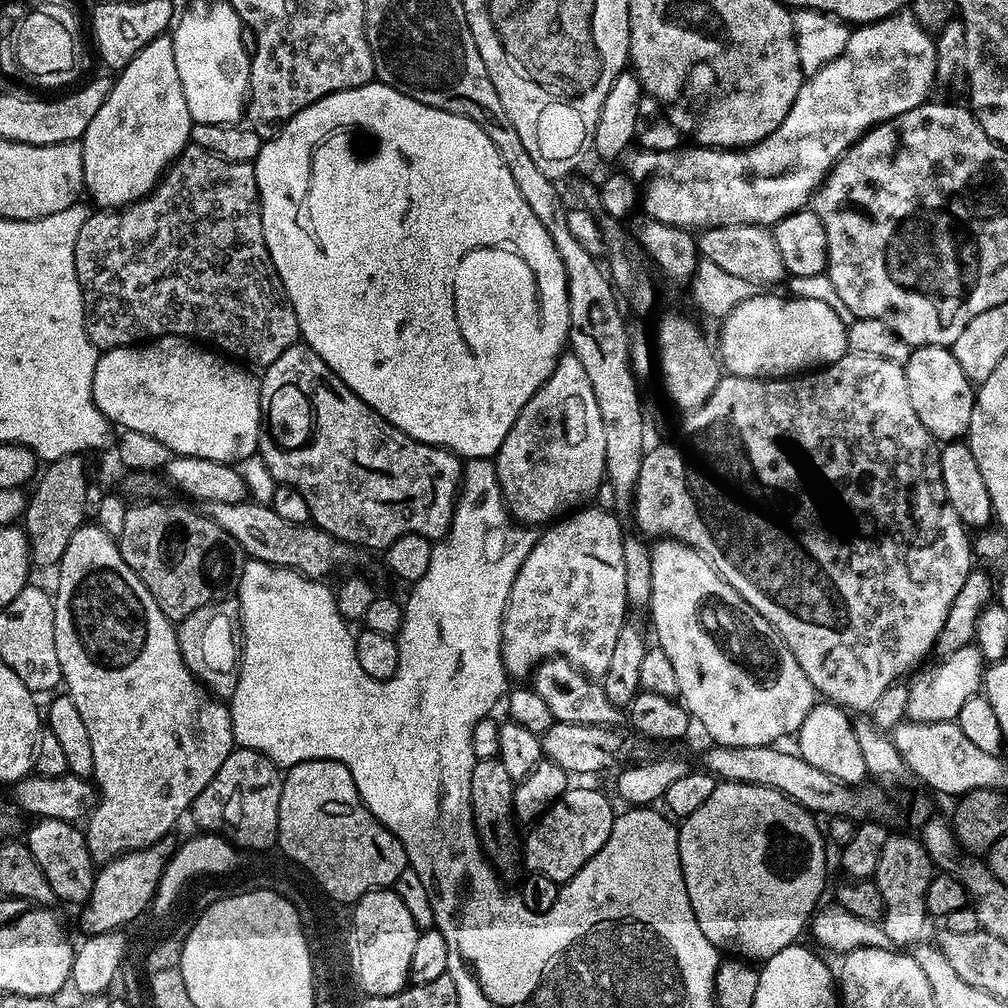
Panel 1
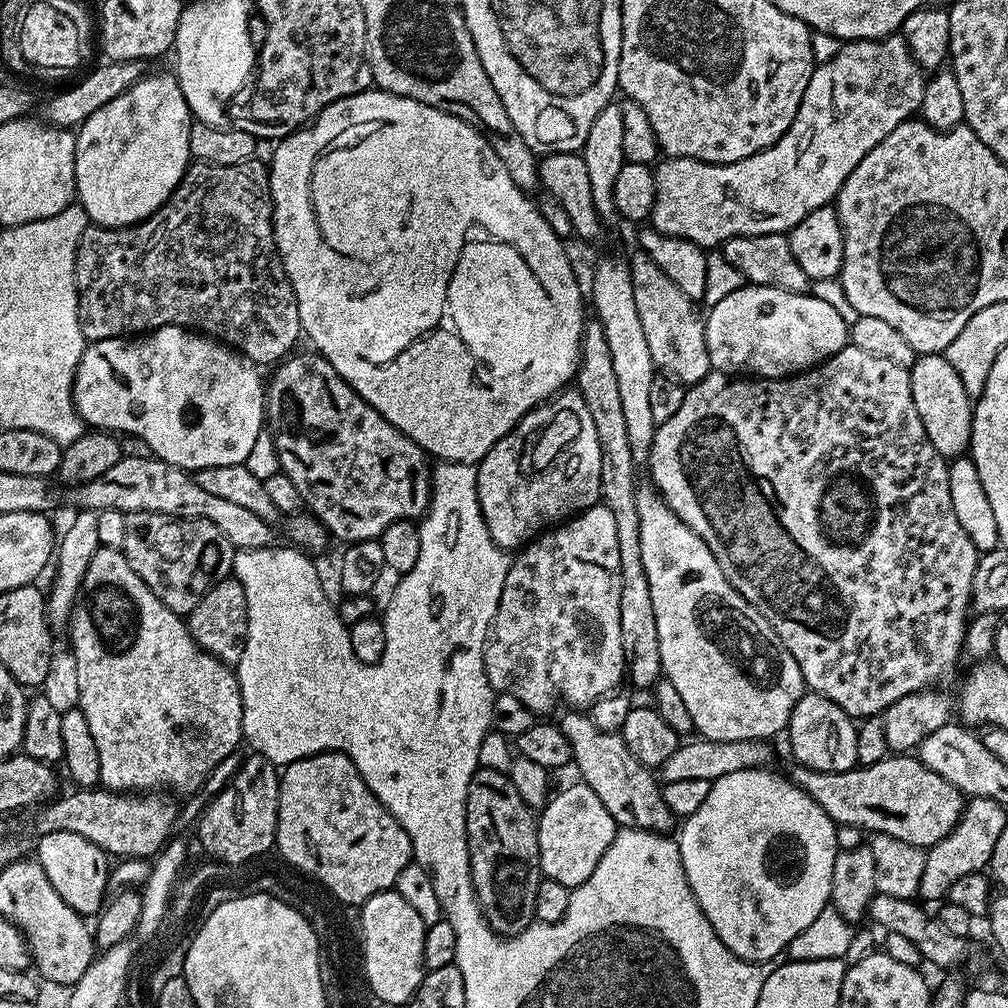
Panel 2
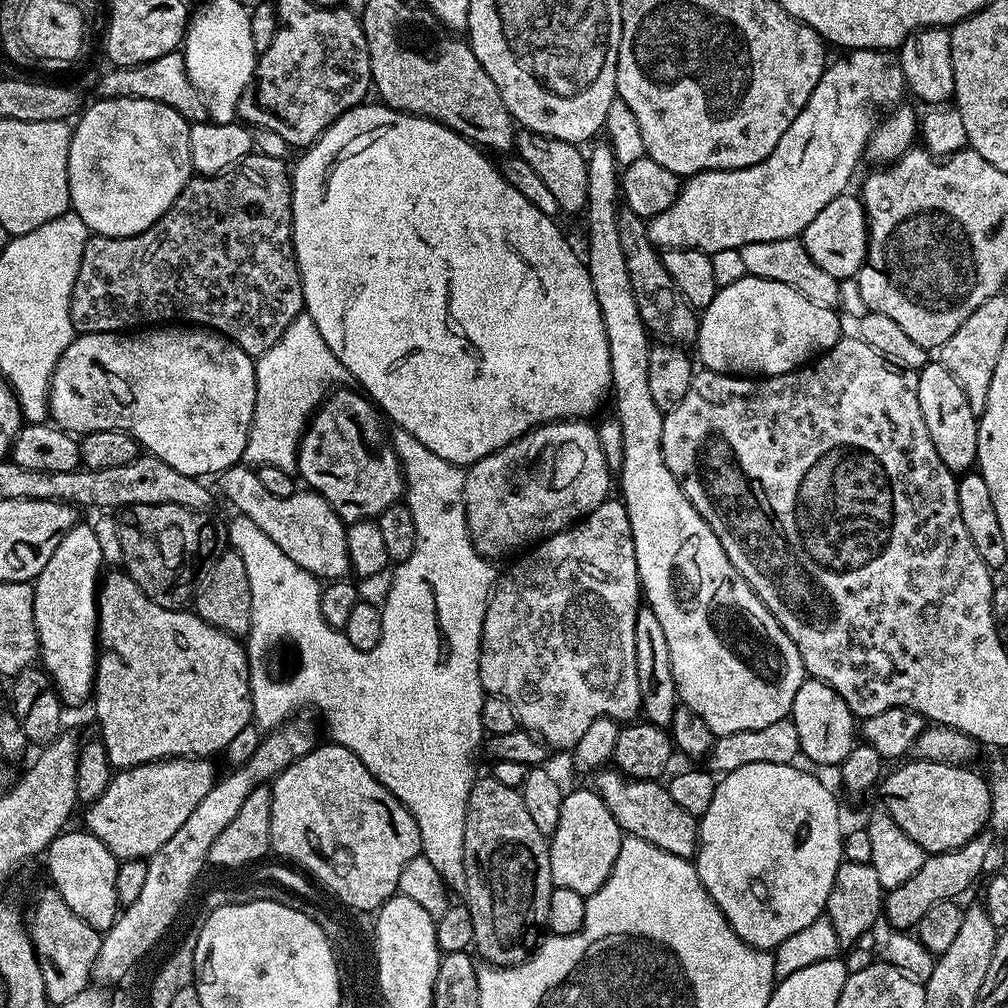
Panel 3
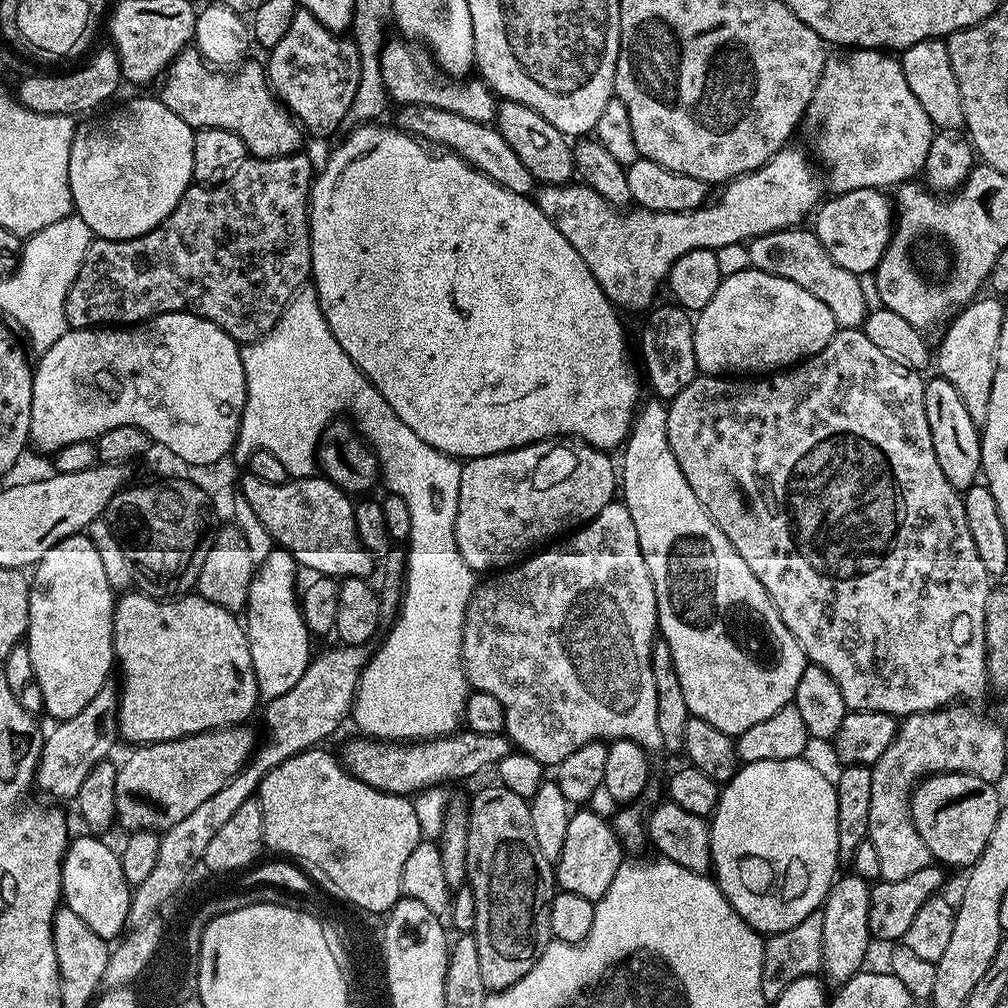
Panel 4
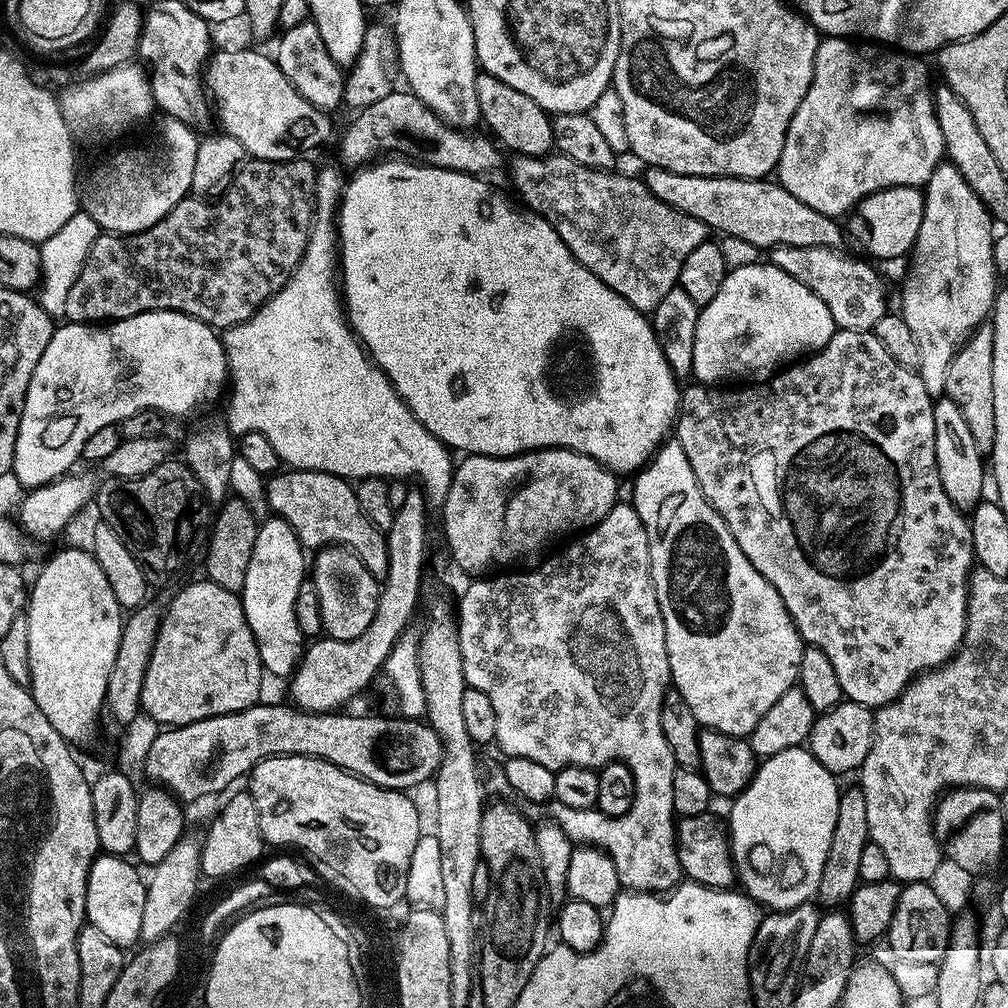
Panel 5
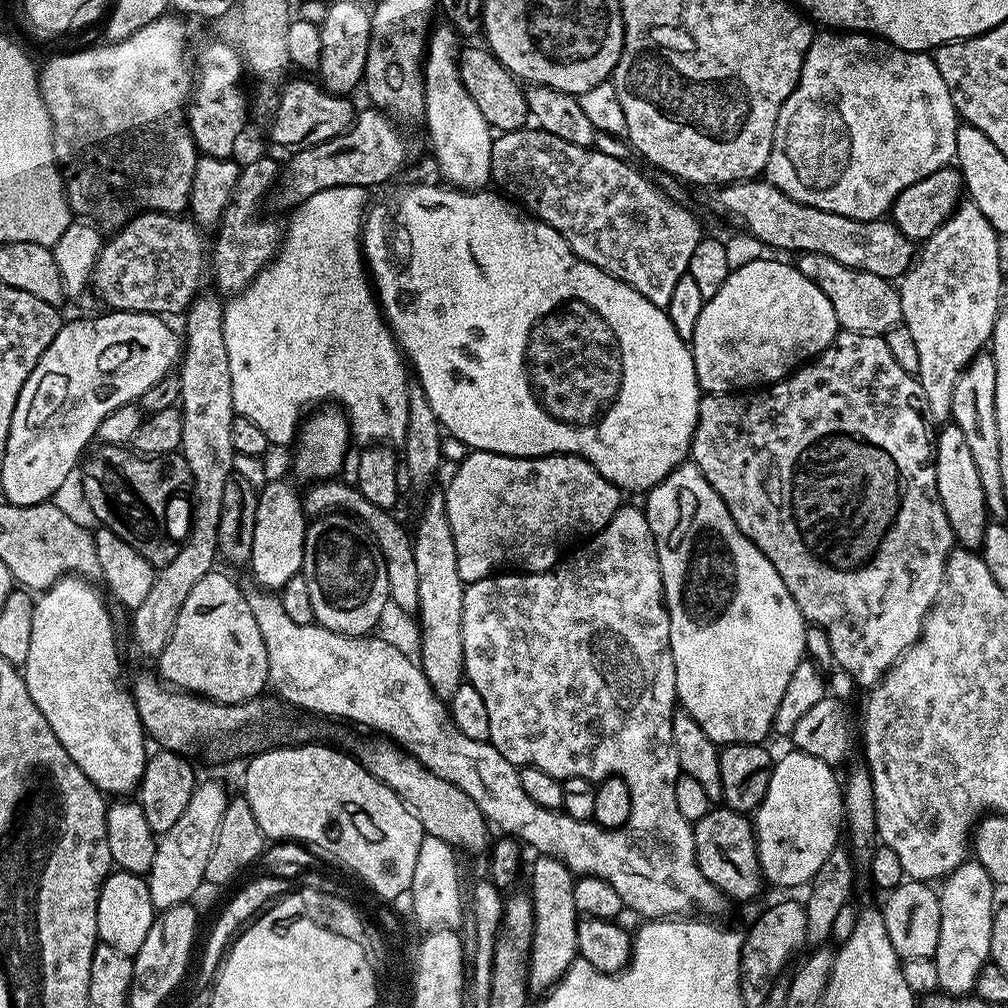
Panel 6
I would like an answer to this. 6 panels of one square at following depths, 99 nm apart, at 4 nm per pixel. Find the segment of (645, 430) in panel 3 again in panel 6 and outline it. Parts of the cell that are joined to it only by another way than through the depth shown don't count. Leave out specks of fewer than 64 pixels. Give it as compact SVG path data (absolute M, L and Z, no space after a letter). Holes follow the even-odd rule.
M685 462L678 465L666 479L658 482L658 486L654 486L646 493L646 500L648 500L648 504L646 503L648 525L656 543L658 566L662 570L664 604L668 608L670 618L670 650L674 658L676 698L679 707L683 711L689 712L694 718L694 722L698 722L698 726L702 726L706 738L710 738L718 746L758 744L767 741L768 732L770 736L773 731L772 722L774 714L778 710L778 702L782 702L782 694L786 694L786 685L790 683L790 674L794 674L794 666L798 666L798 662L805 659L806 656L804 646L806 621L803 614L798 610L790 590L786 590L786 582L782 582L782 574L778 574L778 570L774 570L770 558L766 558L766 554L762 554L762 550L758 550L758 546L754 546L754 542L750 542L750 538L746 538L746 534L742 534L738 530L730 510L726 510L726 502L722 502L722 498L714 490L714 486L710 486L710 482L706 482L702 470L698 470L696 464Z

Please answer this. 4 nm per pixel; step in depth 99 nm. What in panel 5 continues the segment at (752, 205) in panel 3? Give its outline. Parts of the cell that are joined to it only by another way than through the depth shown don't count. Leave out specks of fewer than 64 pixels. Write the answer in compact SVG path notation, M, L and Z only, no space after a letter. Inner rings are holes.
M559 154L516 156L513 161L512 180L520 191L519 199L537 216L550 222L578 263L586 266L590 274L606 282L614 294L626 298L626 302L630 302L630 306L639 312L655 313L659 304L667 301L680 283L682 262L686 262L690 250L709 239L710 230L705 224L654 198L643 179L619 176L616 170L587 168L569 156Z

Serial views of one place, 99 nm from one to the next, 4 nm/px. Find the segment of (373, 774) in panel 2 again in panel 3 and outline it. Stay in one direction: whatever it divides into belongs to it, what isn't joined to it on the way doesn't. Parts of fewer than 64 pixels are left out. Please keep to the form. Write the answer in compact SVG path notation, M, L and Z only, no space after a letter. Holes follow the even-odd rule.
M396 428L391 433L390 439L392 449L396 451L396 456L400 460L400 467L404 470L406 503L410 514L414 514L416 541L414 542L414 554L410 554L410 558L399 561L395 565L396 573L392 576L392 589L388 592L388 601L382 604L382 638L378 642L378 646L374 646L374 650L363 652L353 648L347 653L349 656L344 656L341 660L328 660L330 629L322 618L321 581L306 570L302 570L302 566L298 566L298 562L286 558L286 554L282 554L282 550L278 550L278 546L274 546L274 542L270 542L270 538L266 538L266 534L262 534L262 530L258 530L258 526L254 526L254 522L250 522L250 518L236 514L233 515L233 520L226 524L227 543L230 545L231 551L237 552L242 558L242 562L246 566L246 578L250 578L252 629L249 630L246 640L250 645L247 653L248 663L252 670L252 718L255 727L271 730L289 723L293 719L292 712L298 711L299 708L317 708L324 715L325 722L328 723L328 732L332 735L329 736L331 743L346 746L346 750L358 754L362 766L366 766L366 770L370 770L370 774L374 774L374 778L378 782L382 782L382 786L386 786L386 790L390 790L390 794L394 794L394 798L398 798L398 802L402 802L408 807L414 822L418 822L422 855L430 858L430 863L438 869L438 874L442 874L444 881L453 882L452 880L456 880L456 882L460 882L464 879L466 806L468 805L468 795L474 783L472 759L475 758L476 752L478 756L478 749L486 736L482 726L482 702L486 693L480 677L480 639L484 629L488 598L491 596L492 589L498 579L498 572L492 569L493 561L491 559L485 558L477 552L476 547L472 544L472 535L468 533L466 510L464 509L465 469L461 465L446 462L446 458L438 458L438 454L426 450L426 446L422 446L422 442L418 442L418 438L414 438L406 430ZM284 641L292 644L294 651L300 652L300 665L297 666L296 673L289 680L272 680L267 666L264 665L264 659L268 656L268 648Z

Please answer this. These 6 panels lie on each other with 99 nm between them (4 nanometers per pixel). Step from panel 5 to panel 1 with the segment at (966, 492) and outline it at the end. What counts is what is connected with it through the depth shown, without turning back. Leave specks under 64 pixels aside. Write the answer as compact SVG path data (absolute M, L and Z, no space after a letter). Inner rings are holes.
M922 346L913 347L910 358L904 363L906 386L910 386L910 403L918 414L922 426L938 442L951 442L967 437L970 414L974 410L976 393L974 385L962 374L951 347Z

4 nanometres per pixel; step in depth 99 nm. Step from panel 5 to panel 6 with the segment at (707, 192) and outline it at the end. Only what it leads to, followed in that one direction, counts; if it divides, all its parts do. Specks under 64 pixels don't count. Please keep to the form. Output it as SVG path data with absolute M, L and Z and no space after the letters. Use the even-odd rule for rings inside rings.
M764 178L750 180L737 180L734 184L726 184L715 189L712 200L720 212L725 212L732 220L737 220L737 225L743 226L751 236L758 238L763 244L768 244L773 250L780 248L784 252L803 254L826 254L826 258L834 258L842 266L850 266L854 270L866 270L870 274L878 274L884 280L895 281L912 267L914 259L913 241L907 240L896 225L887 219L855 220L846 218L842 214L830 214L826 210L818 210L814 206L806 206L778 190Z

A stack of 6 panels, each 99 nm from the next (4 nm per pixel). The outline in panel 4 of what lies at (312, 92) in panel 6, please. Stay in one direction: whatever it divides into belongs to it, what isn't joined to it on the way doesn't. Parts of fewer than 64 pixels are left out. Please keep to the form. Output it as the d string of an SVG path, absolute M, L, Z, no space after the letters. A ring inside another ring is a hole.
M196 46L183 48L176 55L176 59L172 61L170 67L163 73L164 85L158 92L158 99L167 108L174 110L174 114L178 114L178 118L182 118L182 122L189 124L194 130L221 128L238 134L238 138L242 138L242 142L248 147L249 153L253 157L268 160L272 156L290 156L299 153L301 151L301 125L291 111L281 103L276 93L268 87L265 65L263 63L246 63L241 63L232 73L237 72L232 77L228 77L227 71L217 70L212 64L205 62Z

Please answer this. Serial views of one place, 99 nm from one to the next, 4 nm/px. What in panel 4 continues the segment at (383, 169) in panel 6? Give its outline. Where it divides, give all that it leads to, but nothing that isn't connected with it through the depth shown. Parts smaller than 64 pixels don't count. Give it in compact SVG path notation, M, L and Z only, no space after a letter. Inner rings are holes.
M405 104L399 111L394 124L401 132L407 132L409 136L414 136L417 140L427 142L432 146L445 144L448 147L445 149L451 155L459 156L474 170L478 170L486 178L498 182L498 186L514 194L531 197L537 191L538 182L530 174L530 170L526 170L522 158L514 154L506 138L502 138L499 128L492 124L470 122L470 118L462 118L460 114L454 114L450 110L442 110L425 104Z

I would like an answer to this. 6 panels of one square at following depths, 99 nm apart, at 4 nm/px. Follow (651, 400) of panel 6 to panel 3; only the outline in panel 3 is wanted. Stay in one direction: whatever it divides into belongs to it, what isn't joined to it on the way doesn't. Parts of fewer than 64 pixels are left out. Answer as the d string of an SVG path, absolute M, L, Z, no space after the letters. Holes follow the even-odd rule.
M365 103L359 108L351 108L346 114L342 114L333 122L330 127L299 153L300 161L290 168L292 177L292 245L296 255L296 265L300 271L300 281L304 291L304 312L310 318L314 318L314 326L318 326L318 334L322 334L322 342L334 350L334 358L346 366L349 377L361 384L369 400L385 417L393 420L396 428L401 428L410 433L426 450L438 454L438 458L446 458L446 462L461 466L471 466L477 464L482 458L486 458L491 452L497 452L510 442L514 442L519 436L525 436L527 432L534 428L539 428L541 424L554 424L562 420L575 420L577 418L588 418L591 412L596 412L600 408L600 403L604 399L609 399L612 386L612 371L610 370L610 346L606 342L606 326L602 322L602 310L598 310L598 298L594 294L594 286L590 282L588 265L583 259L576 257L574 249L568 245L566 237L560 233L560 228L555 223L553 217L547 216L538 206L530 206L514 186L504 176L499 167L496 168L487 160L485 153L477 145L464 136L457 134L454 129L441 124L439 120L430 120L426 116L413 116L410 112L402 112L395 108L389 108L383 103ZM484 155L484 156L483 156ZM332 160L340 160L332 168ZM364 388L365 389L364 389ZM388 415L388 416L387 416Z

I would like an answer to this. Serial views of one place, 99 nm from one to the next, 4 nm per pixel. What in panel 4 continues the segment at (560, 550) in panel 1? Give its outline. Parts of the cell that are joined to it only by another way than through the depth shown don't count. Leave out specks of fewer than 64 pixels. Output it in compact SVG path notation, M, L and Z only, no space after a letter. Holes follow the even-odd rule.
M613 502L606 505L594 519L587 521L579 530L573 531L568 538L568 545L561 552L552 548L541 556L533 555L528 558L533 560L525 559L493 575L496 576L493 580L488 580L485 584L483 581L473 592L464 619L464 645L462 646L464 672L468 675L468 683L475 691L494 694L494 698L502 702L502 710L506 714L504 732L508 739L519 751L530 754L530 758L538 758L538 762L546 766L560 764L562 758L574 754L578 746L586 746L586 742L591 740L605 742L633 740L638 742L638 746L645 748L649 754L656 754L656 751L664 748L662 734L658 734L658 698L654 694L654 678L652 677L652 646L658 636L656 595L646 566L646 558L638 546L638 530L634 530L634 518L630 518L630 510L624 503Z

